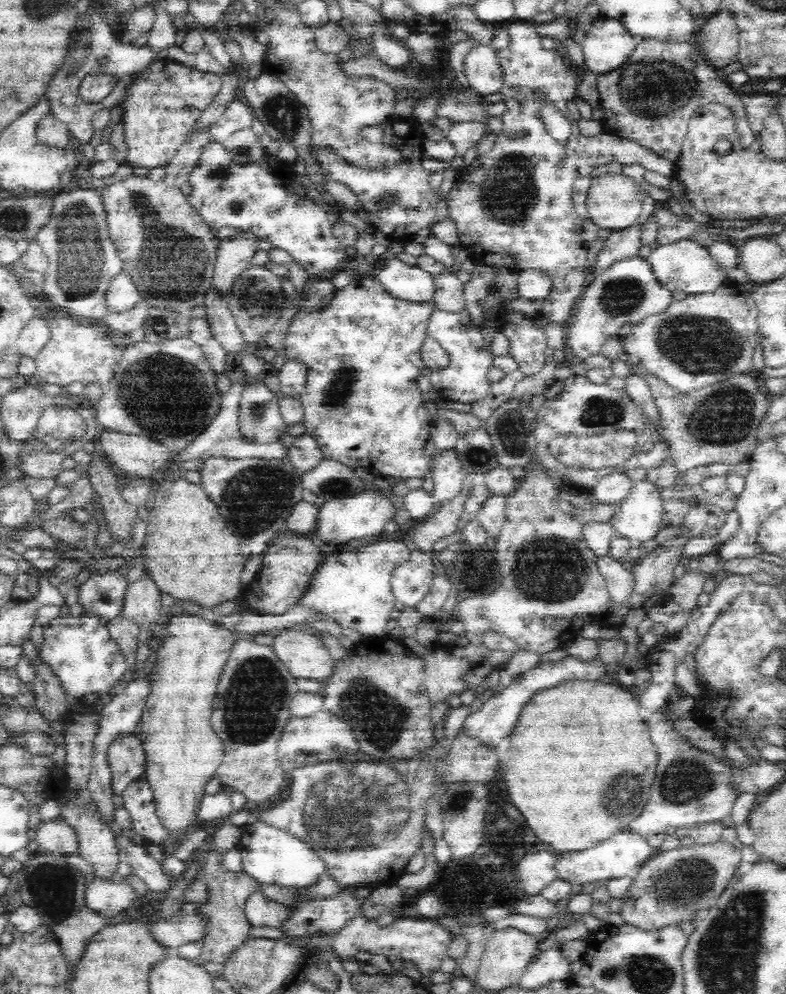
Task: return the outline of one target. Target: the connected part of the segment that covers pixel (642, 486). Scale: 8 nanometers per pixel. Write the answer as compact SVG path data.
M645 478L633 482L628 496L618 504L608 523L619 536L646 542L659 532L663 513L662 488Z

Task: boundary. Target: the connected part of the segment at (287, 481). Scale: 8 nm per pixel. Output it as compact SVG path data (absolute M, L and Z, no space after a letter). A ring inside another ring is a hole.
M210 458L204 462L201 473L202 488L218 506L230 530L239 539L241 554L248 559L262 555L268 543L287 525L294 505L303 500L303 475L285 459Z

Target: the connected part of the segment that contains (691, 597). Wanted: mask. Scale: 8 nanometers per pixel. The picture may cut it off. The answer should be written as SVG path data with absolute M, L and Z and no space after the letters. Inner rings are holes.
M687 569L686 574L677 579L672 585L671 596L682 609L693 611L700 606L699 598L704 594L702 587L706 582L706 576L699 570Z

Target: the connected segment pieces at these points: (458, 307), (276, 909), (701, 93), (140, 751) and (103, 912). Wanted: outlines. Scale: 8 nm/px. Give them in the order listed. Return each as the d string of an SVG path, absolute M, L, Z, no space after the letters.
M445 270L434 279L434 308L446 312L466 311L464 283L456 276L456 271Z
M262 892L250 894L250 897L245 903L245 914L246 918L248 919L248 923L250 923L252 927L268 927L279 929L286 924L286 920L288 920L290 917L296 916L293 906L284 905L274 900L270 900Z
M644 39L634 48L624 66L616 68L615 72L610 70L596 74L599 107L604 112L600 120L603 132L636 141L640 146L653 150L660 158L676 164L681 157L688 122L694 110L719 102L732 111L740 145L745 149L749 147L754 142L754 133L746 118L744 96L728 86L728 81L714 84L718 74L714 70L710 72L702 58L688 41Z
M137 735L114 739L107 750L106 760L113 795L122 796L131 782L145 774L144 749Z
M94 879L86 886L86 907L95 914L104 917L115 917L135 904L137 898L134 888L126 882L104 882Z

